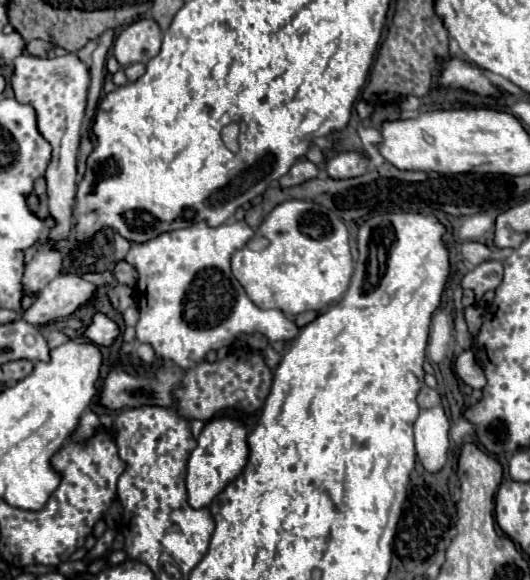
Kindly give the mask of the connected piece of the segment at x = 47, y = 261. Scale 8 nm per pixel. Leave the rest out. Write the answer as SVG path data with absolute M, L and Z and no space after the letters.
M49 246L37 248L31 262L25 266L23 274L23 298L21 298L21 312L25 312L33 302L39 290L43 290L53 278L59 276L63 256Z

